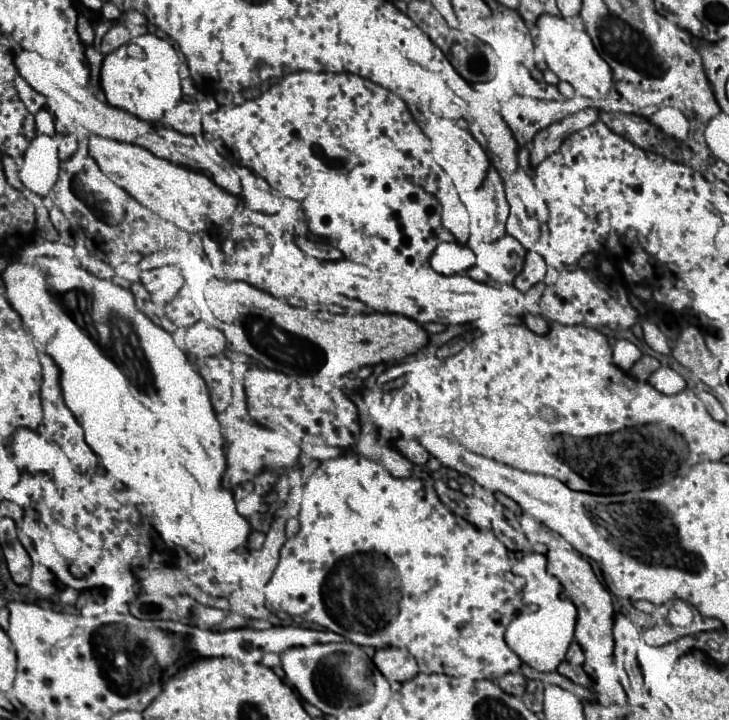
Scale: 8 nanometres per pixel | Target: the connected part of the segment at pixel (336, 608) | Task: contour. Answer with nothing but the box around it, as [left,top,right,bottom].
[266,456,524,682]

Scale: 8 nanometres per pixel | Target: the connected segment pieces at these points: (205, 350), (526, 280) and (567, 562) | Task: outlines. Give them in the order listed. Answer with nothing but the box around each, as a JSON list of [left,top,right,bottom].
[[186,322,226,360],[514,252,546,292],[548,550,614,664]]

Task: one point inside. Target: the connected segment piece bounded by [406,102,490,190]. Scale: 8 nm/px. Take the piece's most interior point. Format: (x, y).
(455, 151)

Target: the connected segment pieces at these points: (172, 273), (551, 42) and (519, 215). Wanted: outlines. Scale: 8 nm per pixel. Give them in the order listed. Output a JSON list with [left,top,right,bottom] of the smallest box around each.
[[140,266,184,306],[536,14,614,98],[506,182,540,250]]

